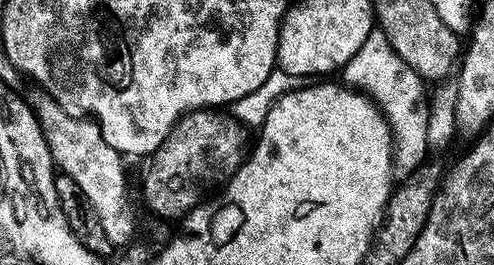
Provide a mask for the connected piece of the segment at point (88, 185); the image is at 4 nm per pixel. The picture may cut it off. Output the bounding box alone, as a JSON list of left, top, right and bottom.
[34,93,136,249]

